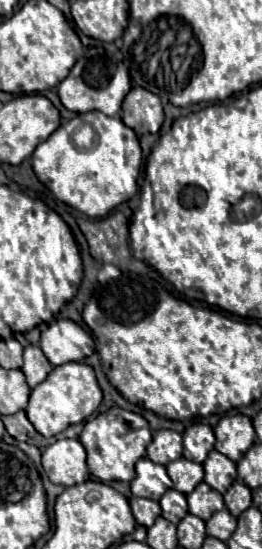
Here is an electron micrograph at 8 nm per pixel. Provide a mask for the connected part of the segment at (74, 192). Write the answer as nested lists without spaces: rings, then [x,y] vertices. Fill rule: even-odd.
[[[88,111],[60,125],[42,145],[38,145],[32,153],[31,164],[36,177],[56,199],[92,219],[100,219],[138,191],[136,179],[140,175],[142,149],[136,133],[126,127],[118,115],[108,117],[102,111]],[[84,125],[88,125],[94,135],[90,147],[76,145],[76,131]]]

